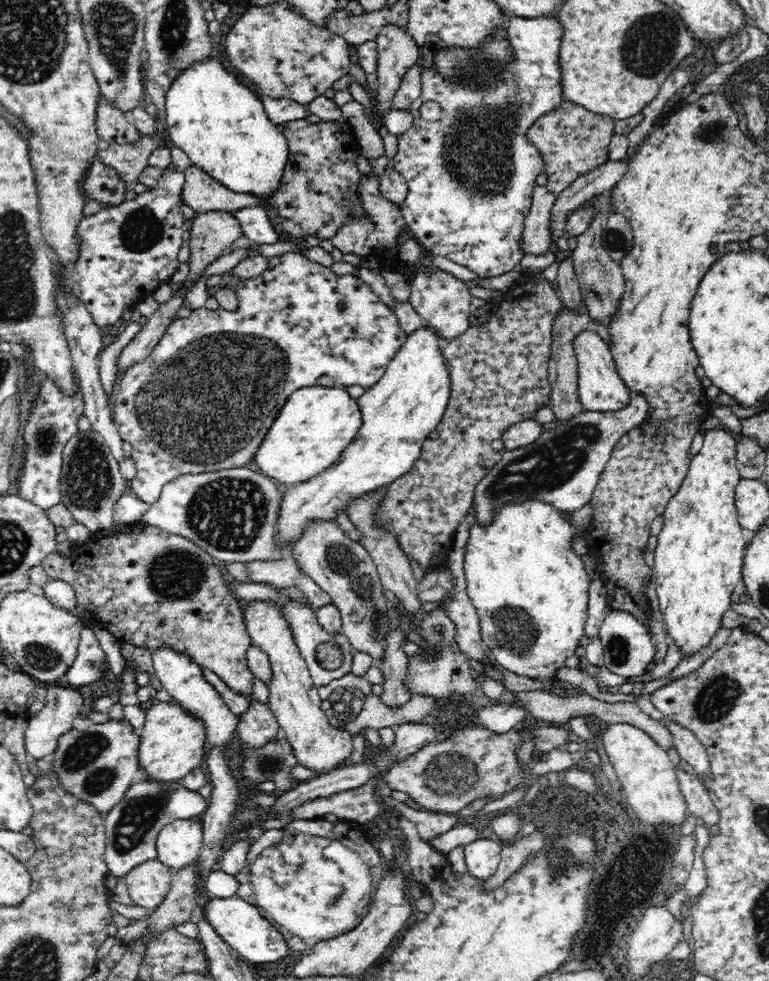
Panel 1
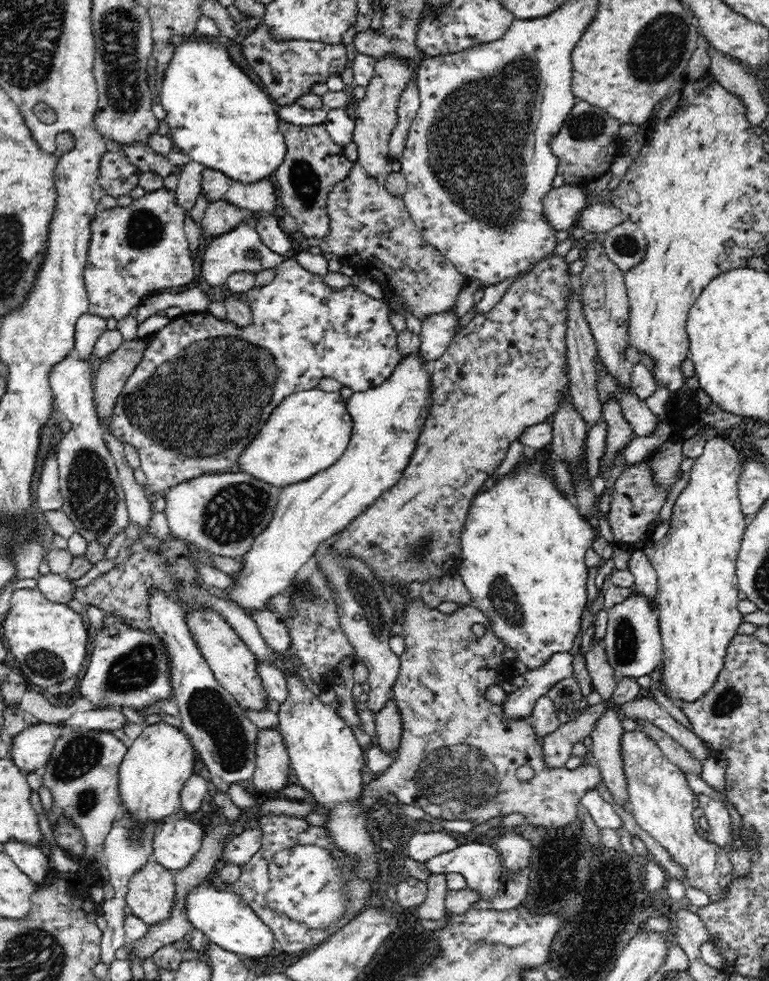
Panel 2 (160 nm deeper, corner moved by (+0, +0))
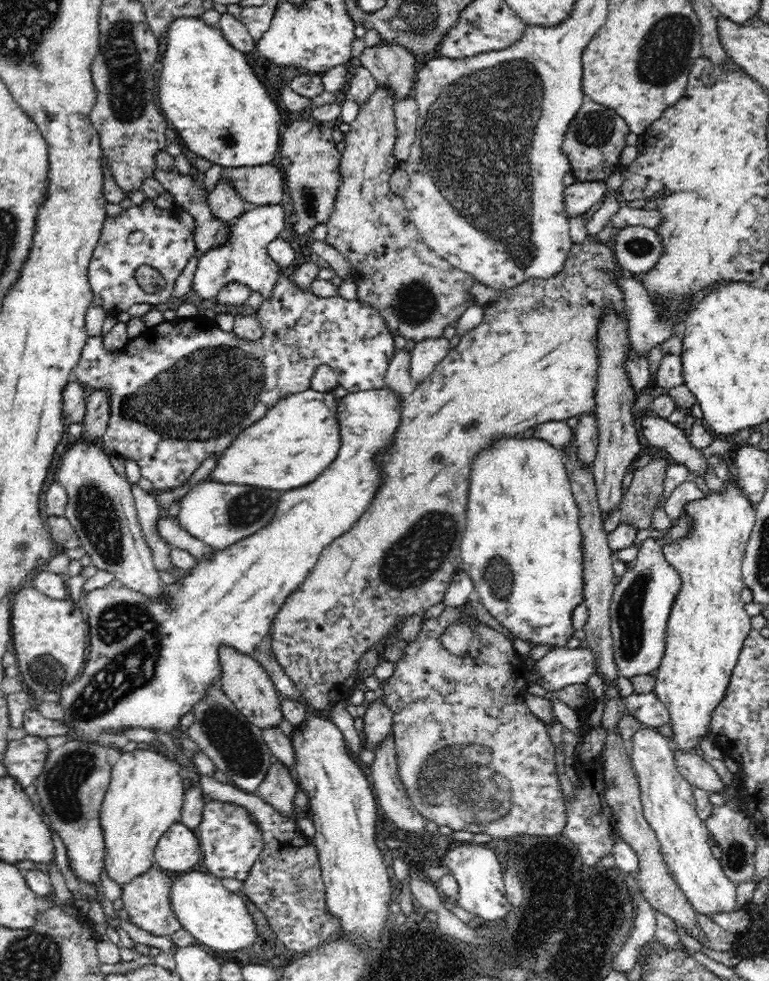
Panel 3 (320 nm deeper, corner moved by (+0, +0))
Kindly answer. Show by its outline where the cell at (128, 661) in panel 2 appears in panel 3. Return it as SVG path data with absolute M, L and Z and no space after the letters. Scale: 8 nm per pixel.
M382 388L377 390L368 390L358 393L348 393L348 396L344 396L338 404L338 427L340 427L340 450L338 457L329 468L326 468L324 472L314 482L306 484L300 488L293 488L292 490L286 490L281 492L280 500L273 520L262 528L258 533L248 536L237 543L234 543L231 547L220 549L212 549L211 557L207 559L198 558L196 566L190 569L188 574L186 573L181 580L181 583L167 587L168 592L161 598L148 597L142 593L138 593L127 586L120 583L111 582L103 588L98 588L88 592L86 594L86 614L88 614L87 626L90 634L90 652L88 652L88 662L84 666L84 672L80 674L78 680L72 681L67 687L64 687L60 693L60 706L64 710L64 718L61 722L71 726L73 728L69 734L69 739L85 738L90 742L98 740L100 734L118 734L126 728L145 728L146 730L162 730L162 732L172 732L180 722L180 718L190 712L198 700L204 698L206 694L206 688L210 684L219 684L220 672L222 668L218 659L218 650L222 646L229 646L235 648L242 654L252 655L254 650L260 646L260 642L264 640L264 636L267 636L271 632L271 625L273 624L274 617L280 610L280 607L286 598L290 596L290 593L294 592L296 588L304 580L306 576L310 574L314 564L318 560L320 554L326 546L330 544L336 538L343 536L346 532L349 532L356 524L361 516L365 513L365 510L370 506L371 500L376 496L376 491L381 483L380 463L378 463L378 456L382 452L388 450L388 445L391 440L396 436L396 428L400 426L402 422L402 401L398 394L390 391L390 389Z

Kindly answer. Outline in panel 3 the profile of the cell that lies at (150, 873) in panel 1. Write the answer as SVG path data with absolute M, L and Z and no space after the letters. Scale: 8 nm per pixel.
M153 865L146 875L135 877L126 884L122 888L121 899L124 901L124 909L128 912L129 922L154 936L169 937L176 930L180 930L182 926L174 915L171 904L173 884L168 874L164 874L157 865Z

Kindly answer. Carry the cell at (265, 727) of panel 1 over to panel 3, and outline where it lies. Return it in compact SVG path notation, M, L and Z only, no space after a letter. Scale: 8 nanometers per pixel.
M272 758L270 770L264 776L256 793L264 802L271 804L282 816L296 821L294 796L300 789L289 770L276 758Z

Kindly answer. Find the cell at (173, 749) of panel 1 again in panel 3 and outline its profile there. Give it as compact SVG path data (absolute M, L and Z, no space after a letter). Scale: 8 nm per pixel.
M150 747L122 753L111 768L109 787L101 804L101 829L105 840L105 869L118 887L123 888L135 877L146 875L153 868L154 850L159 838L172 824L179 822L186 792L184 777L179 775L181 770L174 758L151 750Z

